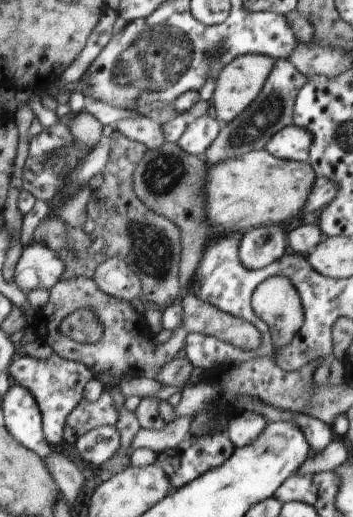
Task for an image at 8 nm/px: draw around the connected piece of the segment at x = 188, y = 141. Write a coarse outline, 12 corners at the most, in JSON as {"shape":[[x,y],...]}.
{"shape":[[189,119],[176,145],[202,158],[215,141],[216,120]]}

